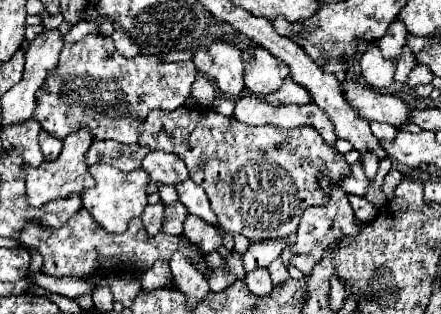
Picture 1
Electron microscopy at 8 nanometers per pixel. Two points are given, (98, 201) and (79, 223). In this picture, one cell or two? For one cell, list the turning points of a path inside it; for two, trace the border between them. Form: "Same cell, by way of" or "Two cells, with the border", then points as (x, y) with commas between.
Two cells, with the border (83, 207), (94, 217), (98, 226), (101, 226), (109, 233), (123, 234), (128, 229), (129, 223), (134, 218), (140, 217)

